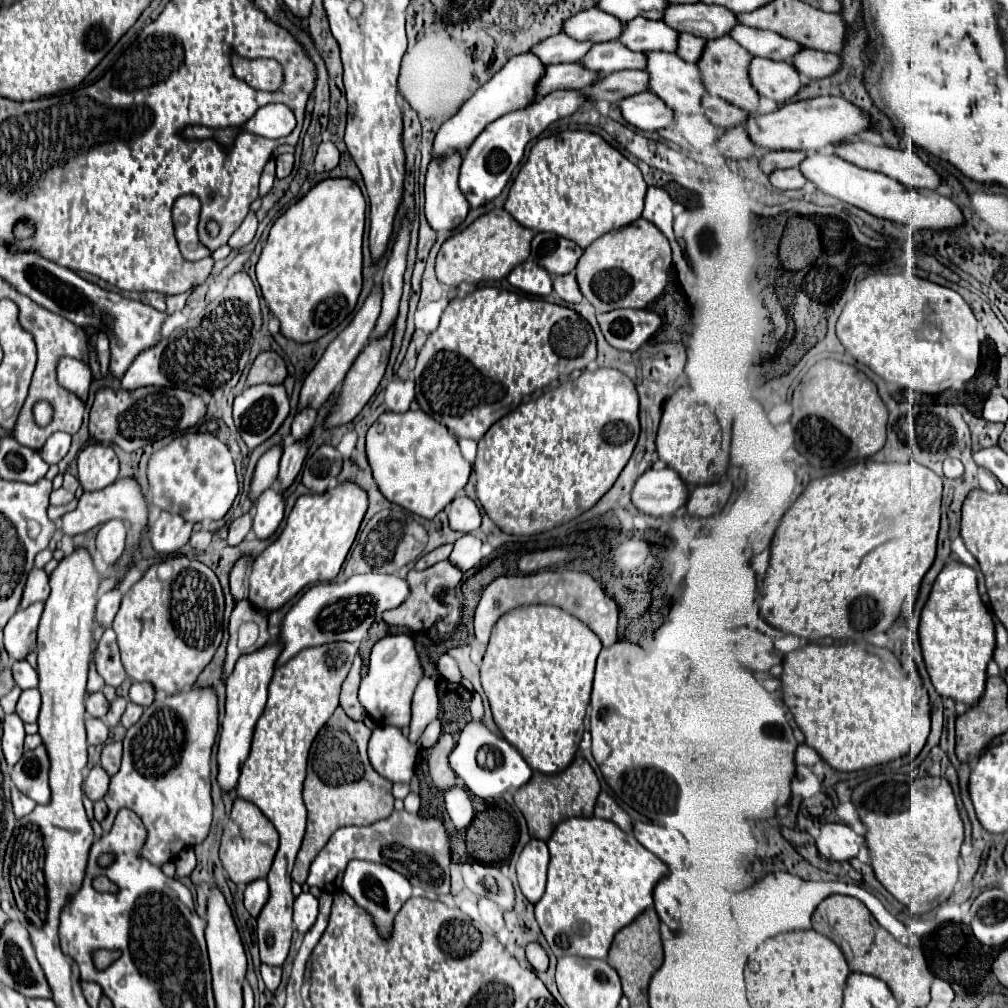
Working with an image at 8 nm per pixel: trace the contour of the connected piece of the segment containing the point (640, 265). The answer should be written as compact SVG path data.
M648 220L608 232L594 240L578 260L576 280L582 296L598 310L610 312L616 308L646 308L654 302L668 282L668 270L672 266L668 238Z

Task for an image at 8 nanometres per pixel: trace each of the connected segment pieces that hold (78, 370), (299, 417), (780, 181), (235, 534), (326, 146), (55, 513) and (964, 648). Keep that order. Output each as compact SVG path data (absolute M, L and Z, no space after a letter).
M64 358L58 364L58 382L66 390L74 392L80 400L86 400L92 384L92 370L86 362Z
M306 408L300 414L296 414L296 418L292 422L292 440L294 442L306 440L308 436L312 436L312 430L316 426L316 416L318 416L318 412L312 408Z
M786 168L786 170L772 172L770 184L778 190L798 190L806 184L806 178L800 174L798 168Z
M244 514L244 516L240 516L238 520L234 520L232 524L230 524L230 532L228 532L228 544L230 546L238 546L244 538L246 538L246 534L252 530L252 516L250 514Z
M322 142L318 146L318 154L316 154L316 160L314 160L314 168L316 172L326 172L326 170L332 170L336 168L340 162L340 152L338 148L332 144L332 142Z
M74 498L72 502L68 502L68 504L64 504L62 506L50 505L47 510L48 517L52 520L55 520L56 518L60 520L60 518L62 518L66 512L70 512L70 510L74 510L74 508L76 508L76 502L78 502L78 500Z
M948 562L942 568L942 572L938 574L938 578L932 586L928 602L922 608L920 646L922 646L922 658L926 664L926 672L932 680L932 686L936 688L936 692L940 696L952 698L954 702L964 702L966 706L976 704L976 700L984 692L986 664L990 662L992 650L994 650L994 624L992 624L992 616L988 614L988 608L980 600L974 568L968 568L962 562Z

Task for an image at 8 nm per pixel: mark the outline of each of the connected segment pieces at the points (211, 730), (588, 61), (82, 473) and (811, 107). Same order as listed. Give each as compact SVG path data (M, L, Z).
M188 688L188 690L182 690L174 696L168 696L166 700L156 700L152 706L148 706L144 710L144 716L132 726L128 728L126 732L126 738L124 738L124 756L122 756L122 768L118 774L114 774L110 778L110 790L108 790L108 796L104 796L104 802L108 804L108 816L102 820L102 828L104 832L110 832L112 828L112 822L116 818L116 812L120 808L130 808L134 810L140 820L144 822L146 830L148 830L148 836L146 836L146 842L140 850L140 856L146 858L150 864L156 864L156 866L162 866L166 862L172 862L176 860L176 856L184 850L184 848L194 848L198 844L202 844L210 832L210 822L212 822L212 798L210 798L210 752L212 752L212 746L214 746L214 740L216 740L216 732L218 732L218 700L216 700L216 694L210 690L210 688Z
M618 40L594 44L580 64L598 74L612 74L618 70L634 68L644 70L644 52L632 52L624 48Z
M88 444L78 454L78 480L84 490L102 490L118 478L118 456L106 444Z
M818 96L802 102L790 102L768 114L748 114L744 128L748 138L764 150L822 150L836 142L846 140L870 126L866 114L838 96Z

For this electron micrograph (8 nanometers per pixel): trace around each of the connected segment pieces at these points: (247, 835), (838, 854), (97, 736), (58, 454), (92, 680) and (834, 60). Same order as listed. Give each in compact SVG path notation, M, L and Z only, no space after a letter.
M236 798L232 812L230 812L230 820L224 826L222 844L220 844L220 860L222 860L222 866L226 868L230 880L234 884L248 884L252 880L266 878L270 872L270 866L274 862L278 844L280 844L280 836L278 836L274 824L268 822L268 818L260 812L260 808L252 806L252 802L248 802L248 800Z
M824 824L816 840L820 854L828 860L850 860L858 854L862 844L864 838L846 824Z
M86 718L88 744L104 744L110 736L110 728L100 718Z
M58 432L44 444L44 448L40 450L40 456L48 464L58 464L66 456L68 448L70 448L70 434Z
M92 660L90 662L90 676L88 676L88 688L86 688L86 692L88 694L94 694L94 692L100 692L102 688L104 688L104 678L98 674L98 670L96 670L96 662Z
M802 48L800 52L794 54L792 66L806 78L824 78L840 68L840 58L836 54Z

